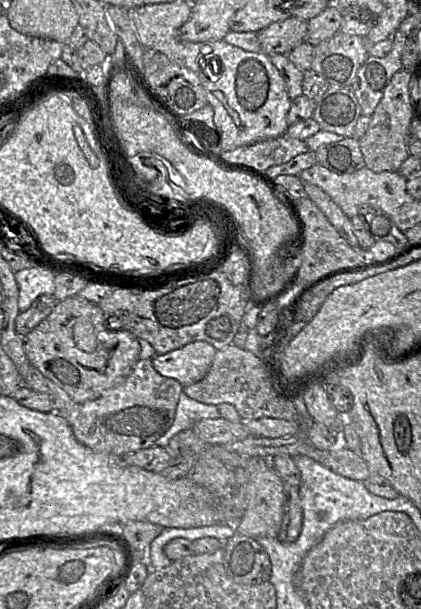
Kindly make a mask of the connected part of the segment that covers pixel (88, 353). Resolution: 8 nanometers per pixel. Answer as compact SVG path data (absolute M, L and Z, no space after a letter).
M74 295L67 297L63 300L57 301L53 311L50 315L45 318L39 325L37 325L28 335L24 338L24 349L28 360L31 365L35 367L42 375L50 379L57 386L62 388L69 397L76 403L82 403L87 400L95 399L101 395L107 389L110 389L114 386L117 386L124 382L126 378L133 372L134 367L137 362L140 360L140 349L141 344L139 339L127 330L111 330L106 325L106 319L103 311L99 308L97 304L91 303L86 299L80 297L79 295Z

